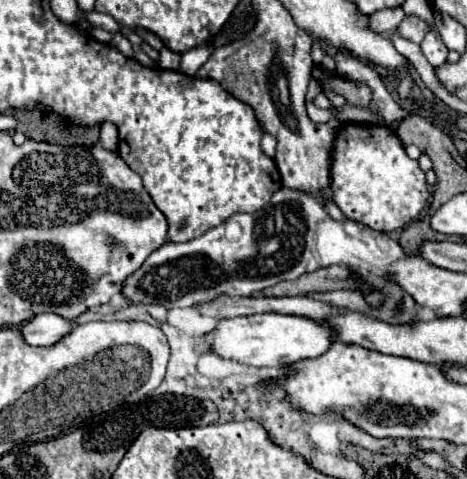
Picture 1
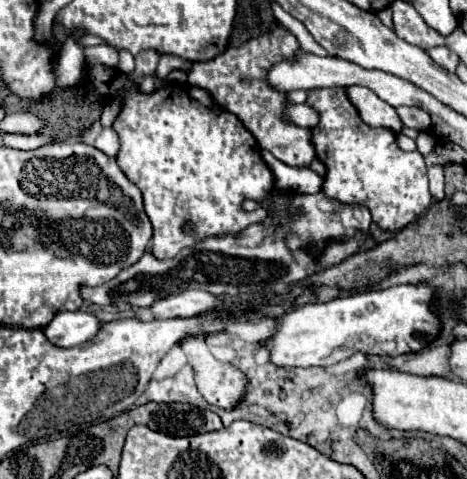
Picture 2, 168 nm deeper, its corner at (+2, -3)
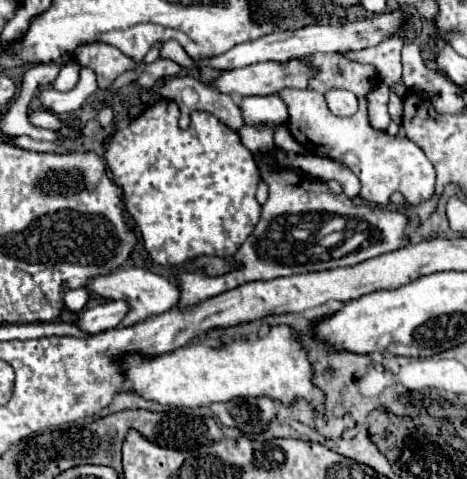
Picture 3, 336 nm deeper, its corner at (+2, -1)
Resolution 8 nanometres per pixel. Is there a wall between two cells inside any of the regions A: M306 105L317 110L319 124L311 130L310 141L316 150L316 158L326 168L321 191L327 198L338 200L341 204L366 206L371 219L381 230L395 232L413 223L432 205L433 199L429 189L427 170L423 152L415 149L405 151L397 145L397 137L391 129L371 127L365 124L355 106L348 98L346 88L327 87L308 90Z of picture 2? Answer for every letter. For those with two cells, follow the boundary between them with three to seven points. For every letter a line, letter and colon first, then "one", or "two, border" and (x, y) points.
A: one

